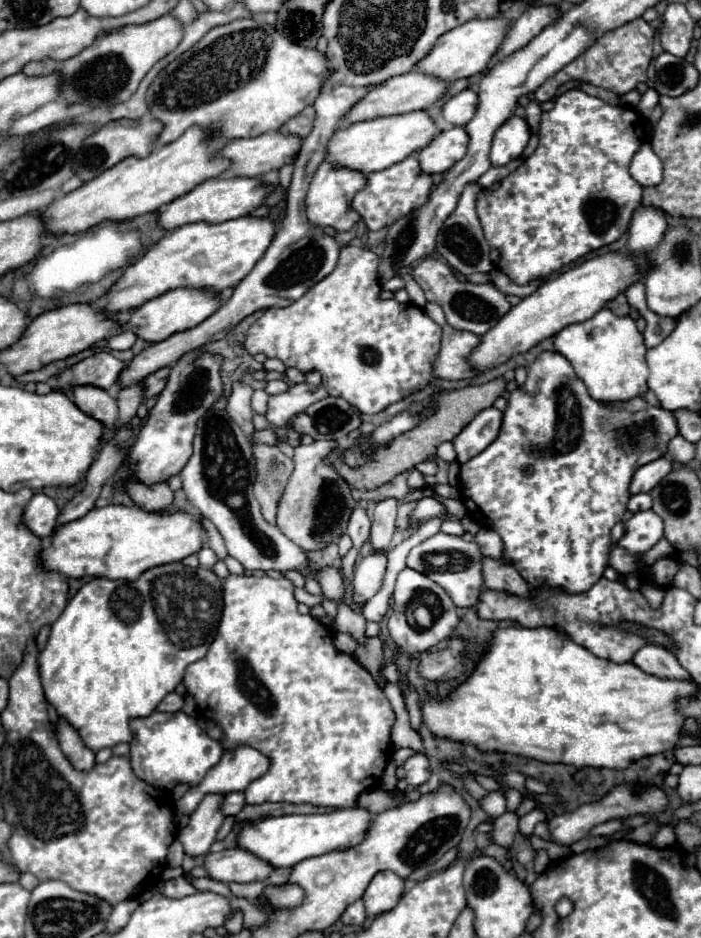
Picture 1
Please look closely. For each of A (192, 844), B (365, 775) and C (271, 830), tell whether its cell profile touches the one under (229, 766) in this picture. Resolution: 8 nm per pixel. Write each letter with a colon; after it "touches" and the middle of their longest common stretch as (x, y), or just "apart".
A: touches (203, 797)
B: touches (261, 754)
C: apart

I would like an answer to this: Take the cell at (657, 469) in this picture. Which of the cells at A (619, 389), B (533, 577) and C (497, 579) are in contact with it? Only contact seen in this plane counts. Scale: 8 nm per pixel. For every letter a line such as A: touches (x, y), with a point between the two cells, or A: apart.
A: apart
B: touches (641, 466)
C: apart

